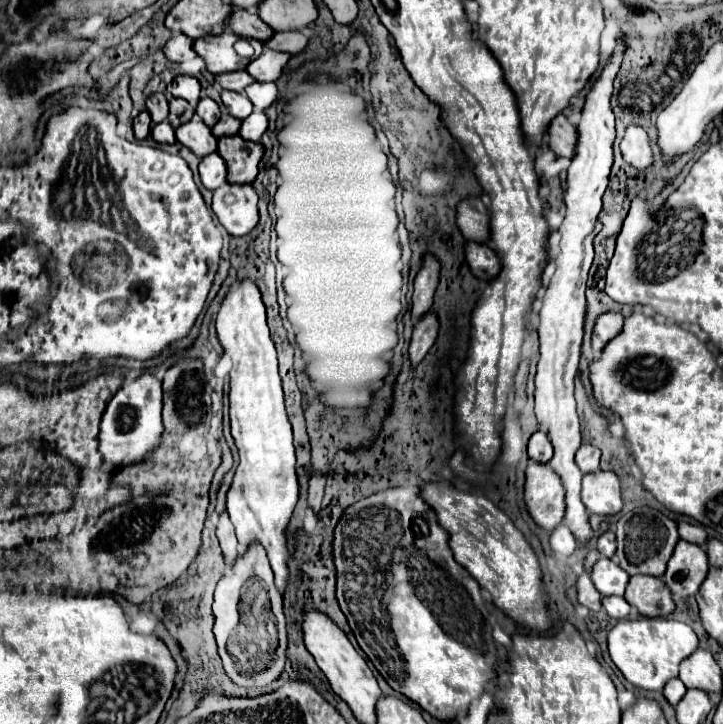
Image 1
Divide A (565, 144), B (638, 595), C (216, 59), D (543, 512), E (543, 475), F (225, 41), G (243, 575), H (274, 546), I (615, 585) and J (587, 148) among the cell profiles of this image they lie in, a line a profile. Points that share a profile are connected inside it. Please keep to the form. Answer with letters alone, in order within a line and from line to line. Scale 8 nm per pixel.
A
B
C F
D E
G
H
I
J

